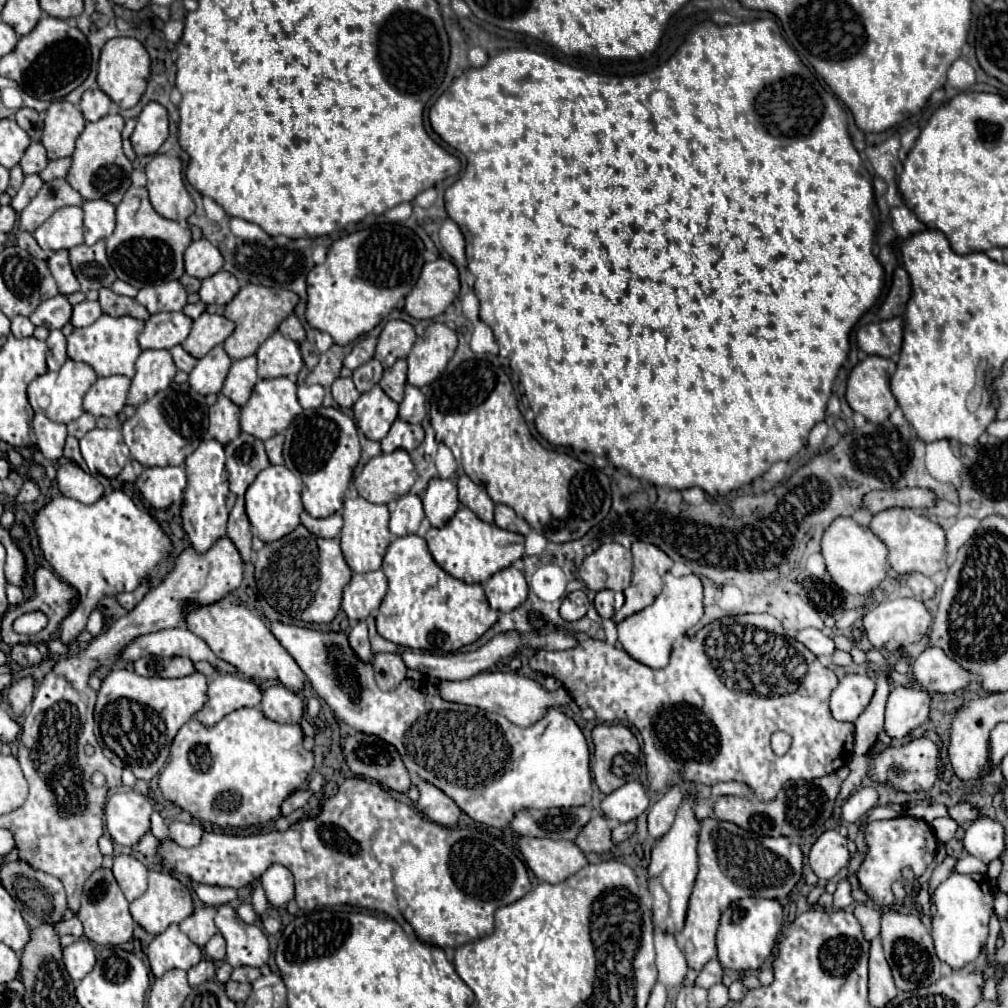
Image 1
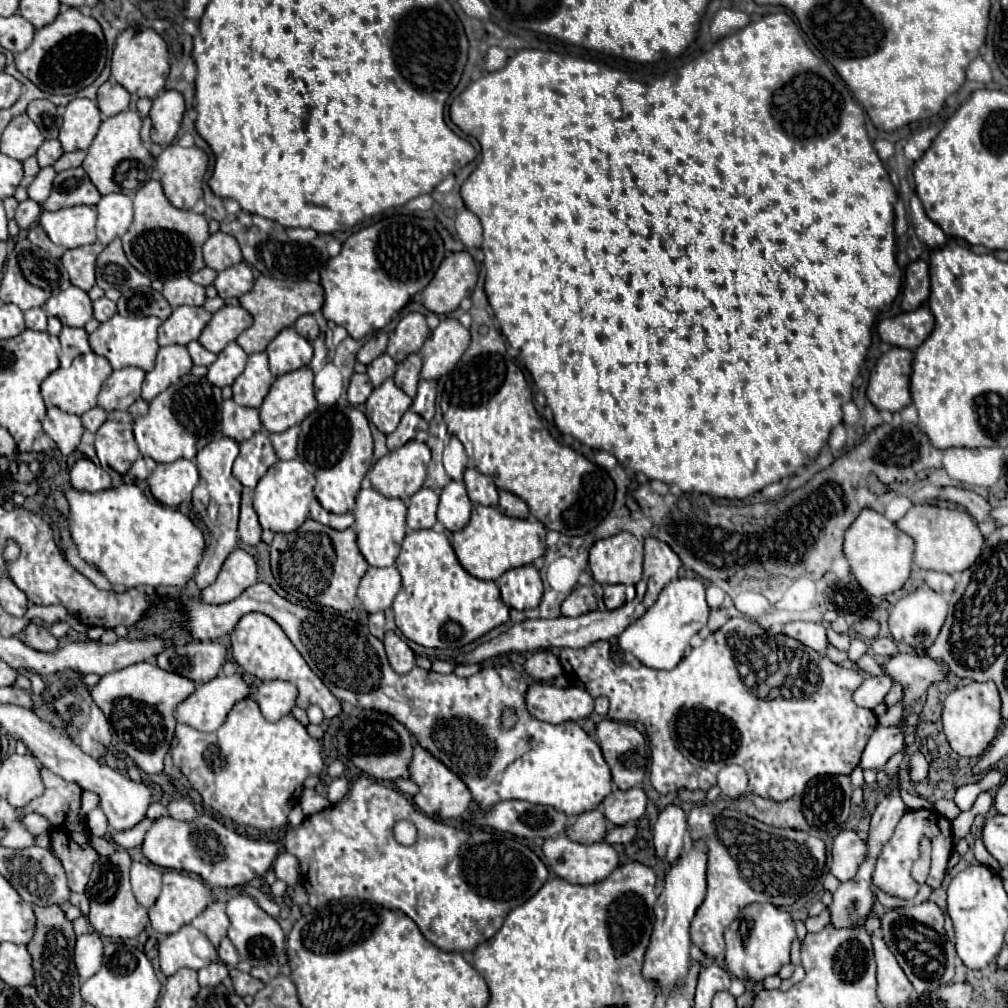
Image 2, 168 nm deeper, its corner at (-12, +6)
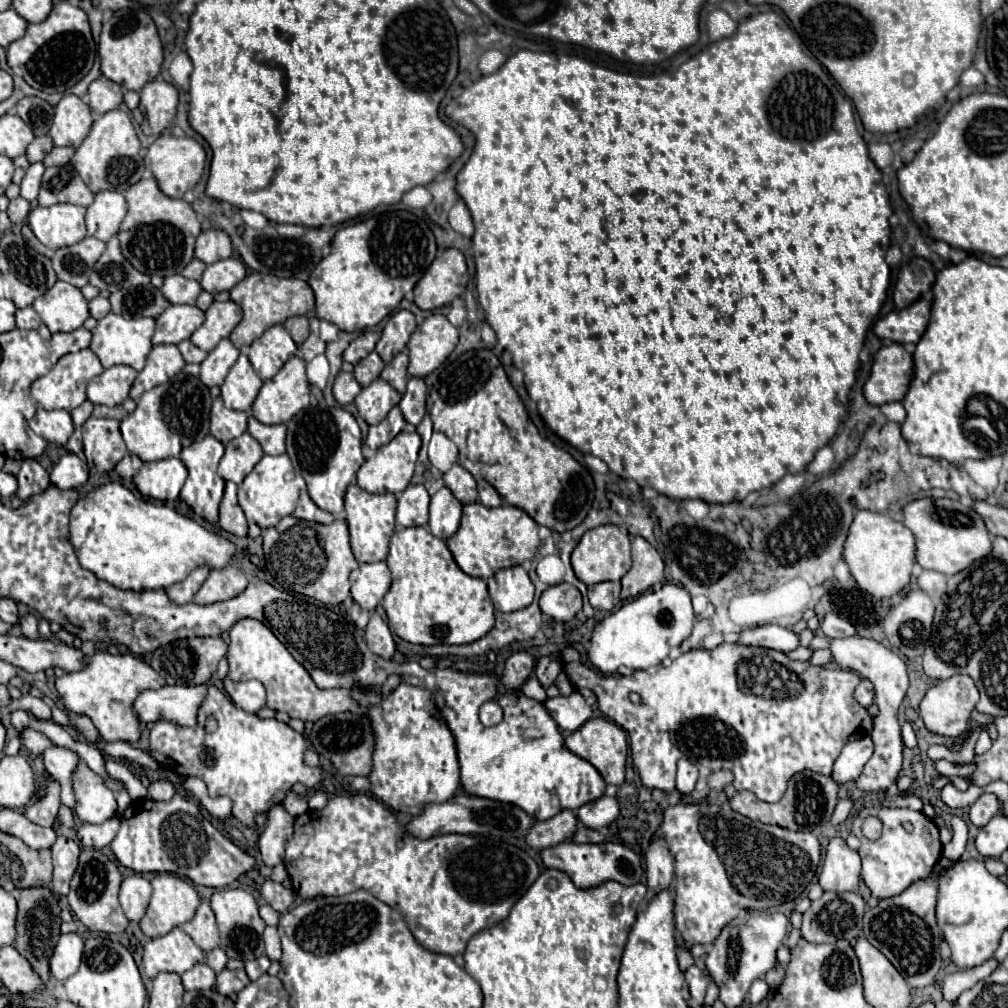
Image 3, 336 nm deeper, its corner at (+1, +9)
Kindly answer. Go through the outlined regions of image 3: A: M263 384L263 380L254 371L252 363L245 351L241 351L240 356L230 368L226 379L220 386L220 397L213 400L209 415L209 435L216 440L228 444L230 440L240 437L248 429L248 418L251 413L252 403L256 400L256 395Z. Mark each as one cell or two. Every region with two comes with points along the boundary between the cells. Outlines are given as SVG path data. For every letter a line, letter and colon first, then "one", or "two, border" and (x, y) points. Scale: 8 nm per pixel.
A: two, border (221, 396), (222, 402), (227, 407), (243, 410), (249, 414)

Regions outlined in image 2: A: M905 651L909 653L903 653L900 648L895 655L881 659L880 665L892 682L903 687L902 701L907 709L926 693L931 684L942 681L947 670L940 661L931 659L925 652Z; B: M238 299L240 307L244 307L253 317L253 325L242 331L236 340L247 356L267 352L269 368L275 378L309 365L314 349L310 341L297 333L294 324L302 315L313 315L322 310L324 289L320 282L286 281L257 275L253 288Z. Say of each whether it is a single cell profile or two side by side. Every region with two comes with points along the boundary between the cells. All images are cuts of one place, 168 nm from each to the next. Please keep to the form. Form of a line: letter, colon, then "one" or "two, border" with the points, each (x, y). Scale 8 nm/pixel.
A: one
B: two, border (293, 326), (283, 328), (266, 345), (266, 351)

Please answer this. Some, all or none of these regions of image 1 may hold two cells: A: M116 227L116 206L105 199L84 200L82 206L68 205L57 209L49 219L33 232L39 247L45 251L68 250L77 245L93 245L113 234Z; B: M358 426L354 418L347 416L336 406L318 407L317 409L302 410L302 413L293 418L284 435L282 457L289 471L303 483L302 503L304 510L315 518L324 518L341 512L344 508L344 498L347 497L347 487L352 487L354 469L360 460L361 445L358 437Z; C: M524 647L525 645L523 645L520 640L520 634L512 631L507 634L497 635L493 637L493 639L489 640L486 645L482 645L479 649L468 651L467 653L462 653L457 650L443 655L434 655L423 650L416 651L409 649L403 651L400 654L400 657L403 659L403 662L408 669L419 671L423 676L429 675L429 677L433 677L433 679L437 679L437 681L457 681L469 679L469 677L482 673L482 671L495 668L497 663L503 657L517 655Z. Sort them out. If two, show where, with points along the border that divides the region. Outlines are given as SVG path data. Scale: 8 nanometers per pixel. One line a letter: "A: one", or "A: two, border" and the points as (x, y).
A: two, border (82, 206), (82, 225), (84, 243)
B: one
C: one

